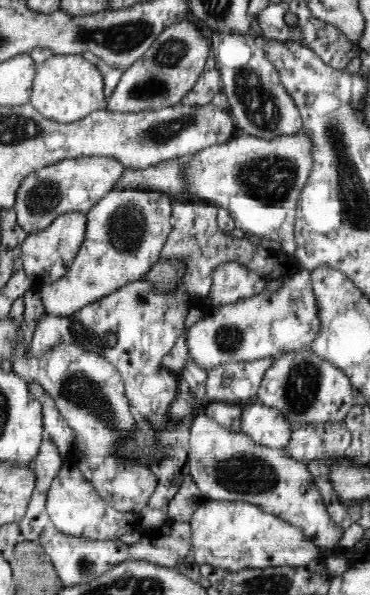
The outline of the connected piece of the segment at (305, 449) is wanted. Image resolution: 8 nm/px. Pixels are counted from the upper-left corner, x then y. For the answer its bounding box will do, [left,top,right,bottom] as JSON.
[286,421,352,463]

